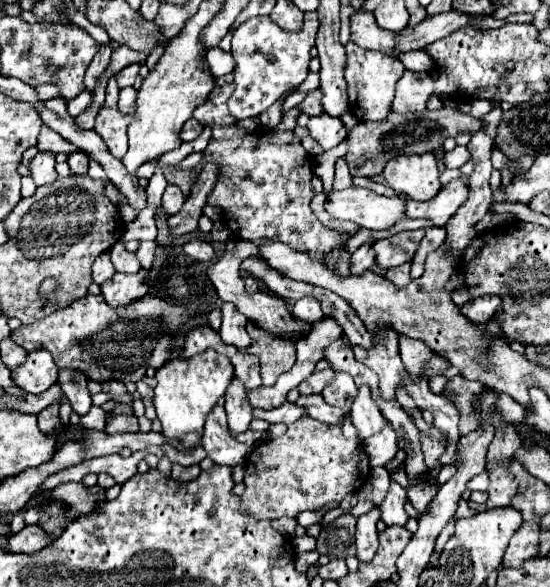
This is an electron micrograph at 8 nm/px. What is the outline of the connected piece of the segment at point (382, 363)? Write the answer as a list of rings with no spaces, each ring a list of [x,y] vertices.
[[[380,331],[380,333],[386,333],[388,337],[384,341],[380,341],[376,347],[366,351],[358,345],[352,345],[352,351],[360,363],[374,369],[376,375],[380,377],[380,385],[378,385],[380,397],[396,399],[396,391],[404,389],[402,375],[400,375],[404,369],[404,363],[400,363],[398,335],[394,331]]]

